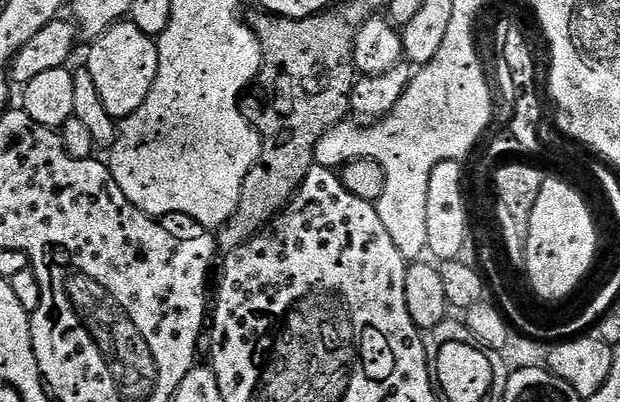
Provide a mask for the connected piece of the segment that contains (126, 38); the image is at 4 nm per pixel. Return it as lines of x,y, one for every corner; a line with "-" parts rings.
129,20
114,23
110,29
93,43
90,59
84,62
92,80
96,80
96,92
104,100
104,108
114,119
121,120
132,116
148,100
158,71
158,43
149,38
136,24

